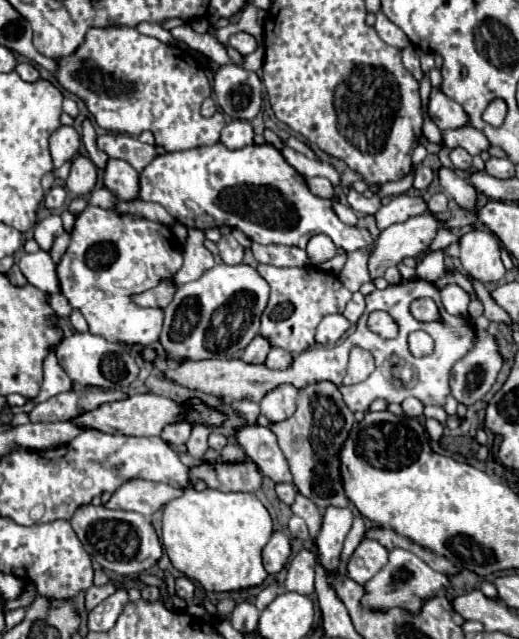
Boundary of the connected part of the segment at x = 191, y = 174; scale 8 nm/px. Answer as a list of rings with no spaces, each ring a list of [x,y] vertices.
[[[215,143],[211,147],[157,155],[141,173],[139,199],[161,203],[185,227],[207,229],[227,225],[241,229],[251,241],[261,245],[295,245],[305,249],[313,235],[325,233],[347,253],[373,247],[369,231],[345,225],[333,211],[331,199],[313,195],[305,177],[269,143],[237,151]]]

